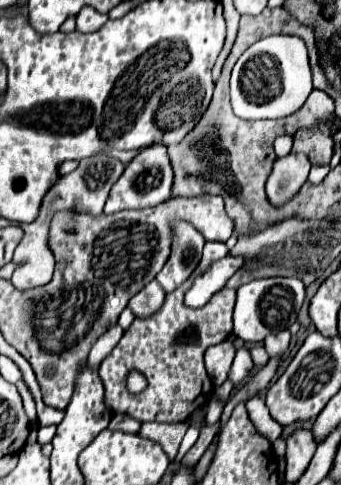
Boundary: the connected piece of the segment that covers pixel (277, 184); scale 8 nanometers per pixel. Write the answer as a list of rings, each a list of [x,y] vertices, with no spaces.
[[[289,154],[285,158],[277,158],[273,164],[273,172],[265,186],[269,202],[275,208],[289,202],[307,182],[309,168],[311,168],[311,164],[309,164],[307,156],[303,156],[303,154]]]

